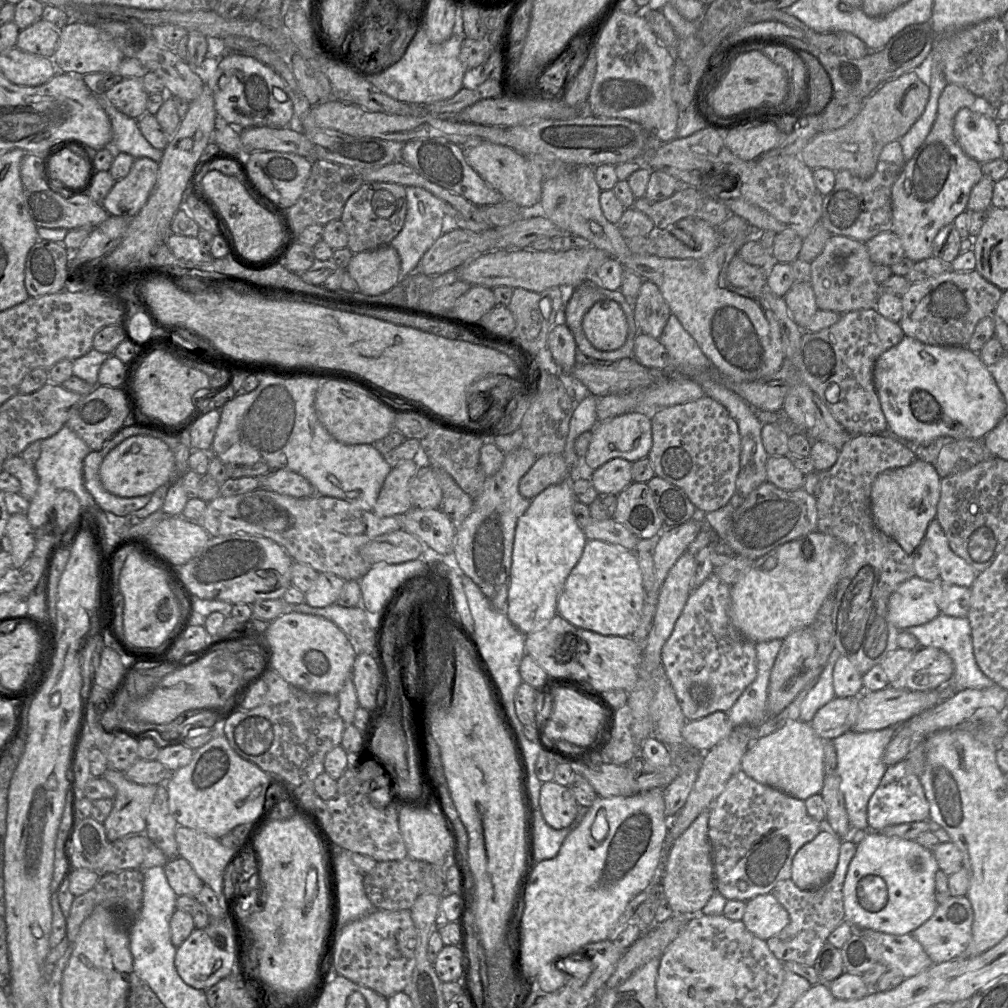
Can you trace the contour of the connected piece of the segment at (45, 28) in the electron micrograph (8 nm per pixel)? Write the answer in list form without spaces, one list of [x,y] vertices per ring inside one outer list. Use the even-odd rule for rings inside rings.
[[[40,19],[20,30],[16,47],[24,52],[53,59],[60,38],[60,30]]]

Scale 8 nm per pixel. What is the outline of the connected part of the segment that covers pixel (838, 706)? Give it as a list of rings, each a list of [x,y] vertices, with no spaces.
[[[859,696],[834,697],[816,712],[809,724],[824,741],[831,741],[852,731],[858,715]]]

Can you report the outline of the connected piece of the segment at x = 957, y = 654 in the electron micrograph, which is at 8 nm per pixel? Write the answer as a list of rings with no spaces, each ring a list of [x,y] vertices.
[[[940,613],[936,618],[925,624],[908,627],[904,630],[917,638],[920,647],[938,648],[951,657],[954,673],[948,683],[951,684],[953,694],[966,688],[985,689],[996,685],[980,670],[976,663],[971,627],[967,617],[951,617]]]

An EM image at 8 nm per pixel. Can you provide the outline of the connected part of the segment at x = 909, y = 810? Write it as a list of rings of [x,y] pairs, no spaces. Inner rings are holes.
[[[902,761],[887,766],[885,773],[869,799],[867,806],[868,827],[872,831],[881,831],[889,825],[928,820],[930,806],[925,797],[919,777],[912,771],[907,762]]]

